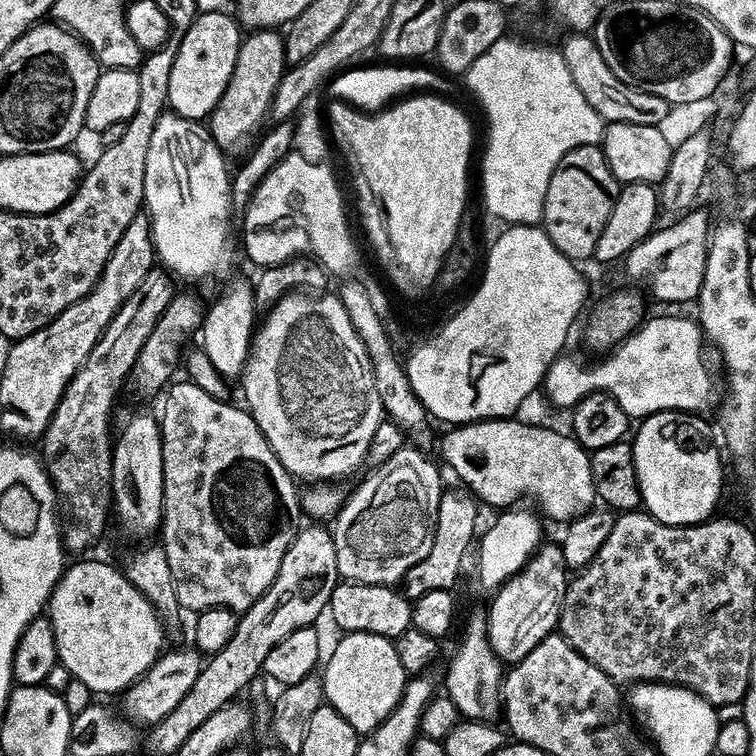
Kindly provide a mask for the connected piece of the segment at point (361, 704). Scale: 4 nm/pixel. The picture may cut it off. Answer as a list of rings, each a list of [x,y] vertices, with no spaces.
[[[347,633],[344,641],[332,652],[328,669],[322,675],[324,699],[327,707],[333,708],[354,730],[371,734],[379,730],[394,714],[408,688],[410,675],[398,658],[395,643],[374,634]]]

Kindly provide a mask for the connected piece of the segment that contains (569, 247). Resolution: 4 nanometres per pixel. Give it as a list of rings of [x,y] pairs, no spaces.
[[[600,146],[578,147],[568,153],[556,170],[546,196],[542,226],[557,246],[574,262],[590,260],[596,253],[598,240],[613,213],[620,183],[609,168]]]

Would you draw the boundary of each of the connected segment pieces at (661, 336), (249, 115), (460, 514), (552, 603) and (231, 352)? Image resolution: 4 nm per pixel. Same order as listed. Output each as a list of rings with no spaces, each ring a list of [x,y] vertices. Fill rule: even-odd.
[[[660,316],[657,320],[649,319],[611,354],[605,355],[601,364],[583,364],[569,354],[561,355],[548,371],[542,388],[557,409],[573,410],[586,397],[596,392],[607,393],[617,400],[622,409],[633,421],[643,421],[646,416],[659,412],[686,412],[689,414],[708,414],[716,404],[716,380],[712,377],[712,368],[704,357],[706,337],[697,321],[683,320],[680,316]]]
[[[248,34],[243,37],[238,54],[238,66],[234,66],[234,76],[222,102],[210,117],[210,131],[216,145],[222,150],[244,148],[252,140],[252,135],[268,120],[275,100],[275,92],[289,67],[284,49],[284,36],[280,34]]]
[[[448,490],[441,496],[440,509],[436,519],[434,546],[430,546],[430,555],[421,564],[414,566],[414,570],[410,570],[407,574],[406,585],[408,584],[409,588],[407,591],[413,597],[422,597],[427,592],[452,592],[455,589],[455,584],[460,580],[468,548],[472,539],[474,539],[473,542],[477,539],[476,523],[480,520],[482,508],[472,492],[468,490],[459,491]]]
[[[545,543],[527,567],[495,593],[495,600],[487,613],[488,637],[491,648],[503,663],[510,666],[519,664],[546,637],[553,635],[560,625],[569,583],[570,574],[565,566],[563,549],[557,543]]]
[[[244,278],[232,281],[214,306],[207,309],[202,325],[202,350],[220,376],[234,380],[243,375],[247,367],[252,342],[255,339],[258,324],[255,285]],[[257,316],[257,320],[256,320]]]

